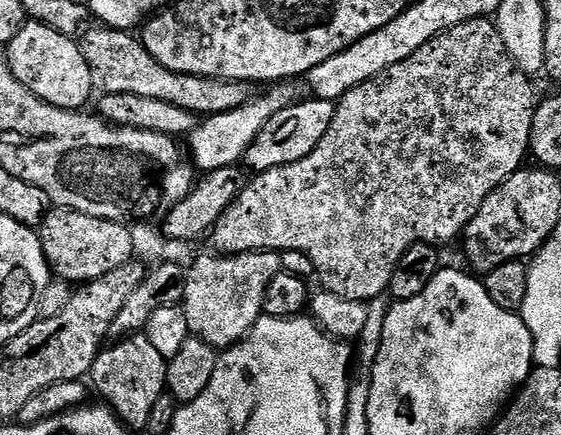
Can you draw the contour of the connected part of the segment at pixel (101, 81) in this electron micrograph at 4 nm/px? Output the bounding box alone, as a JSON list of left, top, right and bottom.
[80,27,251,119]

